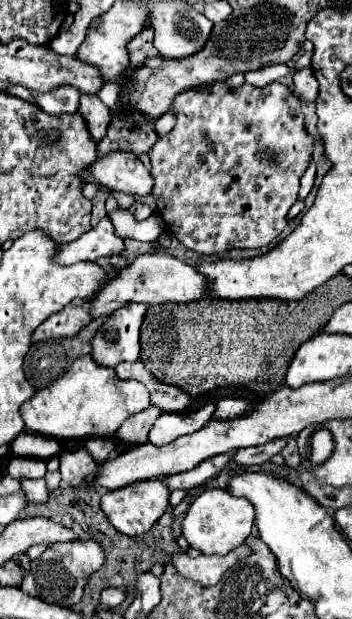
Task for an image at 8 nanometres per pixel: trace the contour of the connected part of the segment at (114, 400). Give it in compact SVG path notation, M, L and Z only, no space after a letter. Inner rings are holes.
M90 356L78 358L72 368L54 384L36 392L28 402L20 406L26 430L48 438L86 438L112 436L120 424L150 406L148 390L140 390L136 380L120 380L114 368L98 366Z

